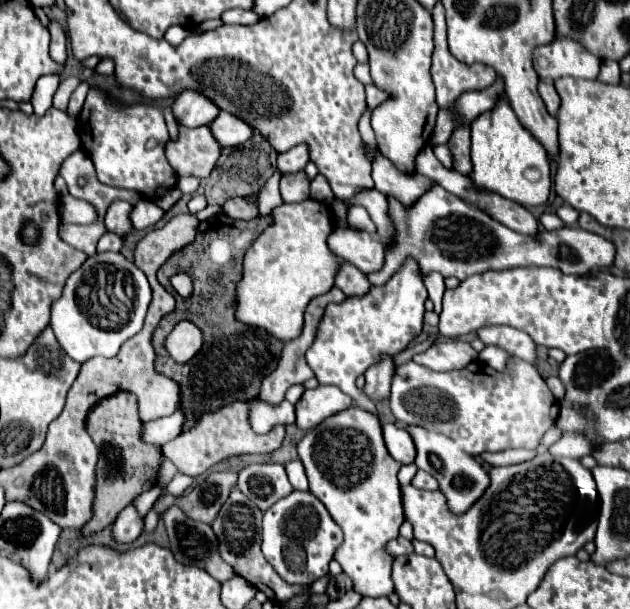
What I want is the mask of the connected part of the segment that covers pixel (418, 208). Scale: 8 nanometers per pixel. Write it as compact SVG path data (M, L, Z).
M440 185L422 195L410 209L404 209L396 199L388 199L388 203L398 237L396 243L386 251L384 267L368 275L370 285L384 285L408 255L420 261L422 273L440 271L444 277L452 275L460 281L488 269L498 271L538 265L554 267L570 275L586 275L594 269L608 269L614 263L614 245L596 233L588 233L580 227L564 227L558 231L542 231L534 237L520 235L494 221L484 211L468 207L460 197L448 193Z

